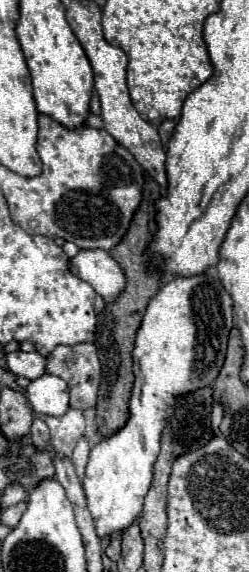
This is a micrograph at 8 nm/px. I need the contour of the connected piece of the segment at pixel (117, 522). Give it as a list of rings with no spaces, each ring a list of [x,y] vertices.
[[[201,276],[173,278],[149,302],[135,334],[135,382],[129,400],[129,418],[123,428],[103,438],[89,454],[85,496],[99,536],[125,530],[143,510],[143,498],[153,480],[161,432],[181,396],[211,386],[223,366],[227,336],[233,328],[231,298],[221,282]]]

